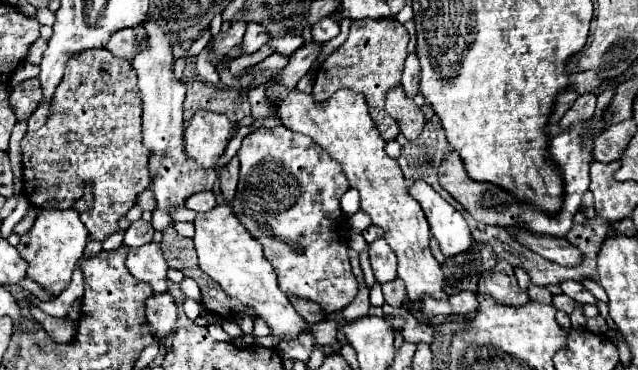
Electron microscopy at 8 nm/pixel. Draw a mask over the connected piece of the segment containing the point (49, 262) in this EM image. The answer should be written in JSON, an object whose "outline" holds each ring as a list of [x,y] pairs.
{"outline":[[[39,210],[39,216],[29,234],[21,236],[17,252],[29,264],[27,278],[35,280],[47,294],[59,296],[71,282],[71,274],[77,260],[83,256],[83,248],[89,240],[85,224],[79,220],[77,210]]]}

